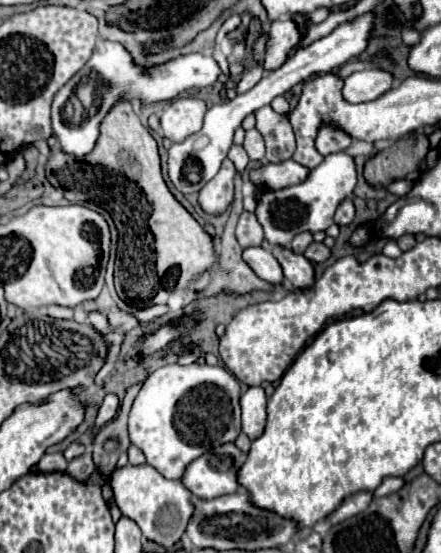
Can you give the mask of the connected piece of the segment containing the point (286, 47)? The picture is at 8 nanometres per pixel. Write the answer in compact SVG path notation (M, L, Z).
M287 17L273 21L273 25L269 29L263 69L265 71L279 69L287 61L289 53L299 45L299 41L301 41L301 33L297 29L297 23L293 23Z

